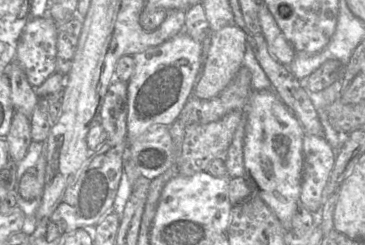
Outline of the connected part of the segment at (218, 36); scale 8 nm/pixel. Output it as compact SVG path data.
M236 25L211 32L210 49L194 95L206 100L225 89L243 65L247 45L246 34Z

